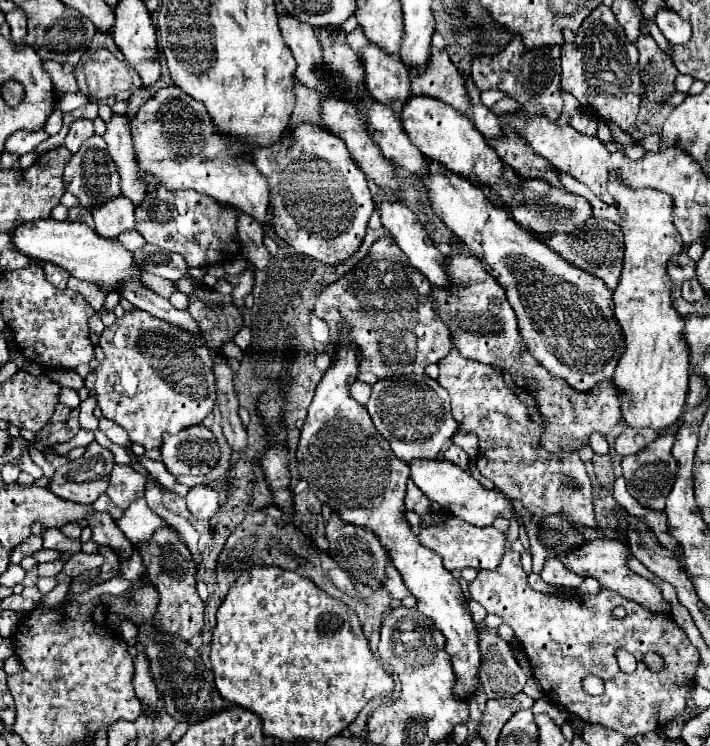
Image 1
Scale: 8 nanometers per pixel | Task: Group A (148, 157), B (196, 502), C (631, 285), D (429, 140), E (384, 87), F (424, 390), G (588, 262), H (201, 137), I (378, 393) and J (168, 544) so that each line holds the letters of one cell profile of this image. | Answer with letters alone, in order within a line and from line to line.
A H
B
C
D
E
F I
G
J

